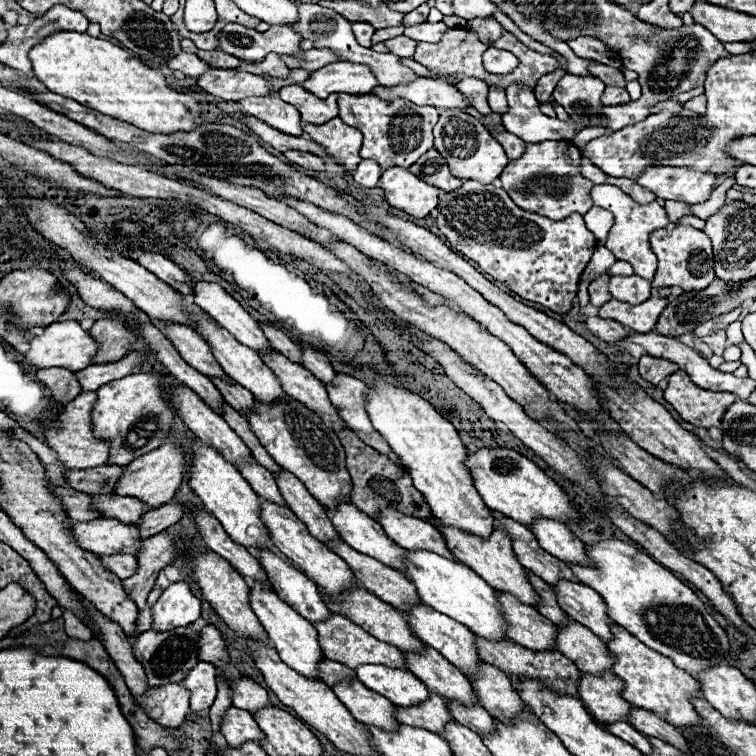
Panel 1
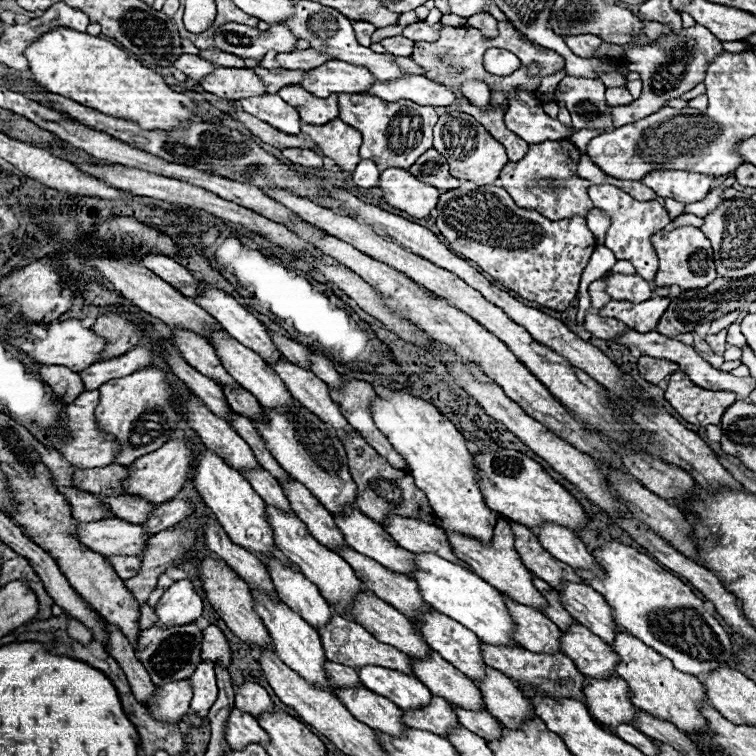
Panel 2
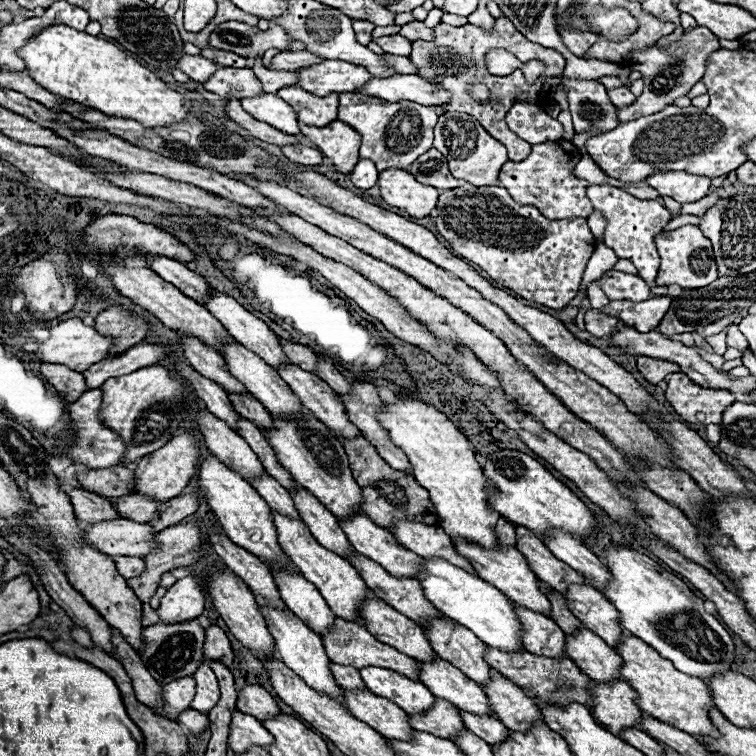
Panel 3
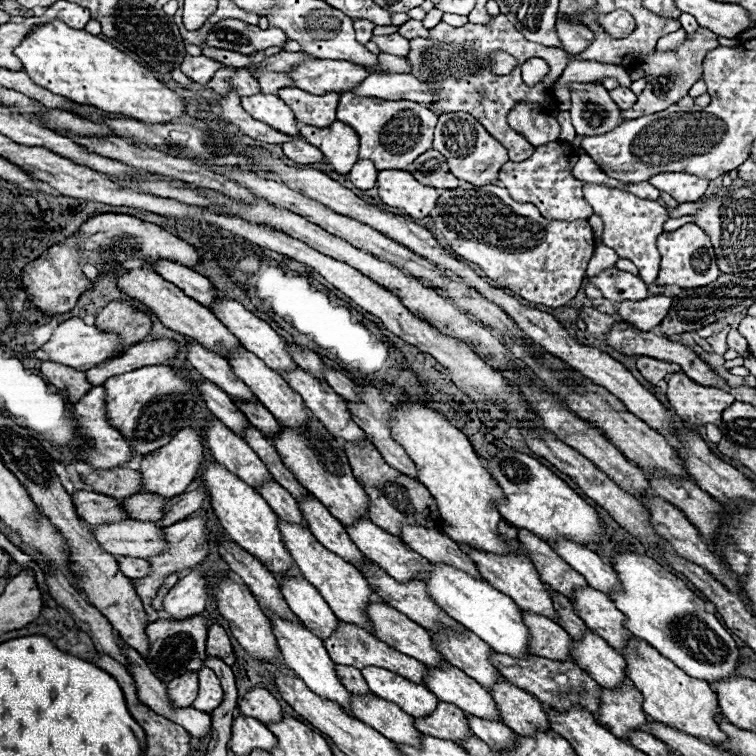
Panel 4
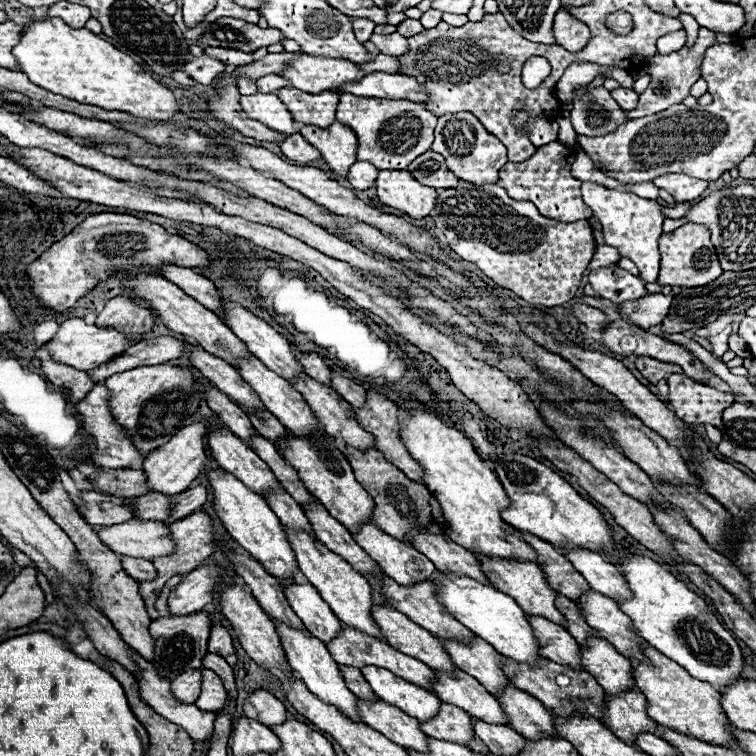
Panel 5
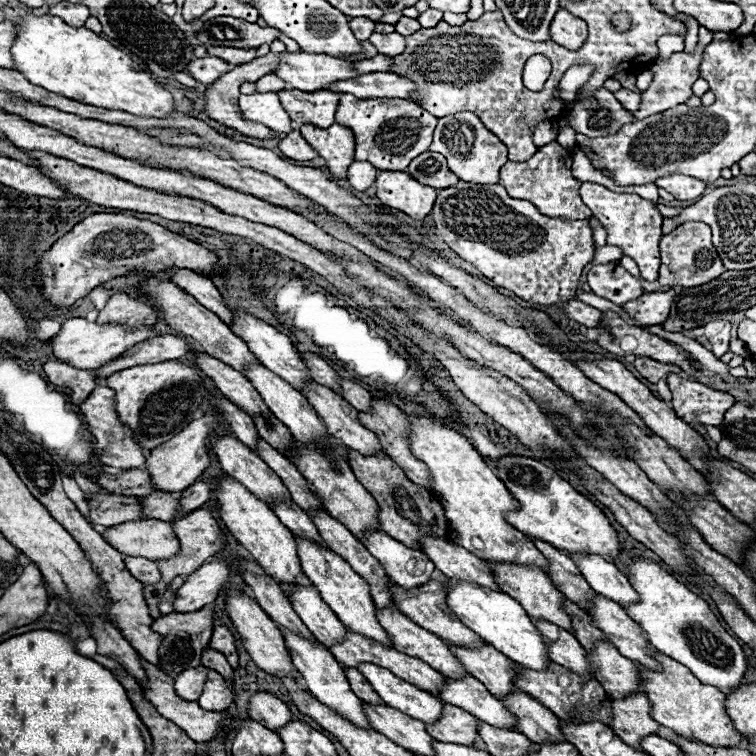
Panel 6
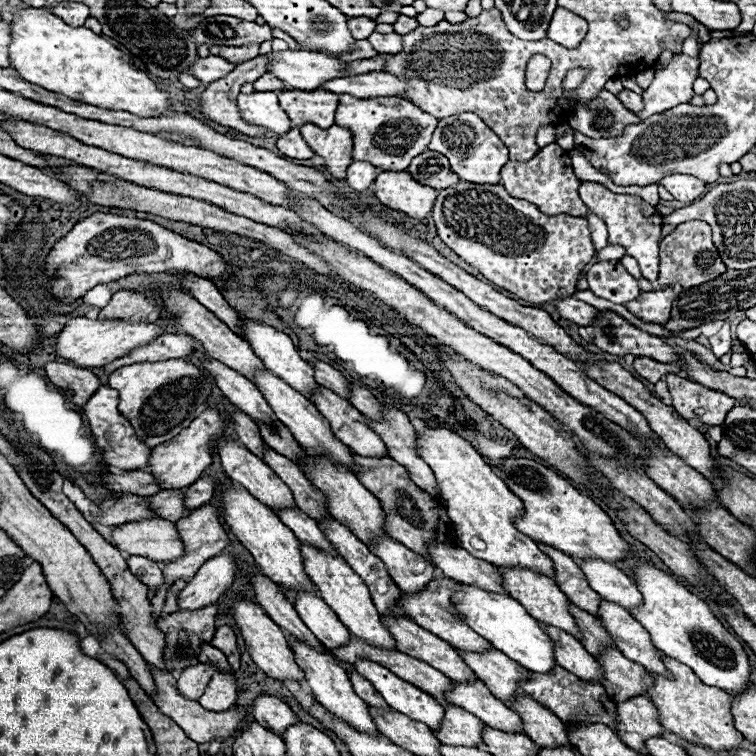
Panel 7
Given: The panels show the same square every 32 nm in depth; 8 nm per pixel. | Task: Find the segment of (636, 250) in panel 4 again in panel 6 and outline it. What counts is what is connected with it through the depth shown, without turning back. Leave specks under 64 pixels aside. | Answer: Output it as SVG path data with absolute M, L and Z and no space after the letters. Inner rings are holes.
M582 182L580 196L582 196L584 204L592 210L592 214L604 224L604 228L608 232L608 244L620 246L626 256L634 258L640 266L644 280L648 280L648 282L658 280L658 264L660 264L658 242L662 238L660 228L662 228L664 216L658 212L656 204L642 200L636 194L612 192L612 190L604 188L600 184L594 184L594 182Z

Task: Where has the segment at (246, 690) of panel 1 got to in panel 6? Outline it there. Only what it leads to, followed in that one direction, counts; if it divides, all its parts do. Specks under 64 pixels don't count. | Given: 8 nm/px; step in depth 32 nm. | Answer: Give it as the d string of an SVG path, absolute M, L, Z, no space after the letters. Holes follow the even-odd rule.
M258 692L256 696L252 696L250 704L246 706L246 712L252 720L260 722L262 726L266 726L274 732L294 720L288 706L268 692Z

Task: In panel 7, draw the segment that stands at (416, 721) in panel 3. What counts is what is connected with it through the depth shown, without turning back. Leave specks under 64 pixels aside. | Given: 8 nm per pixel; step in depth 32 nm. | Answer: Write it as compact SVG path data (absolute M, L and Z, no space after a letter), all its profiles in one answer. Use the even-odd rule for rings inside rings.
M454 706L446 708L444 716L446 718L444 724L440 726L440 732L434 732L442 744L466 746L466 748L478 748L482 744L482 734L486 728L482 720Z

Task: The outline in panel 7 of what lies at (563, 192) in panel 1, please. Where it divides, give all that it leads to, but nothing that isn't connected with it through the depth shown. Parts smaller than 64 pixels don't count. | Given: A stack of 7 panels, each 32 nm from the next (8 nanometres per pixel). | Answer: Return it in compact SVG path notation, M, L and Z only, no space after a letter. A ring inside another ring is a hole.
M556 142L544 146L528 162L508 162L508 164L504 164L500 176L502 176L500 184L508 190L510 196L528 200L530 204L538 206L540 212L544 212L548 216L570 214L570 216L584 218L584 212L588 212L588 208L582 204L582 200L578 196L580 180L574 176L572 160L570 160L568 152L562 150Z

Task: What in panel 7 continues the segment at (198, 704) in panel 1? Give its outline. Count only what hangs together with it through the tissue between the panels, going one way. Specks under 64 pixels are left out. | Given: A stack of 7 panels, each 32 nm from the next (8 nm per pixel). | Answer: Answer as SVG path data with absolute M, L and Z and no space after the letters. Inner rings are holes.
M216 672L204 692L204 696L198 700L206 710L212 712L224 712L236 706L238 700L238 682L234 674L222 674Z

